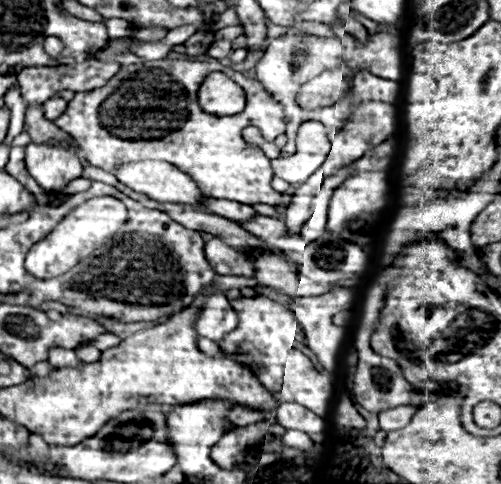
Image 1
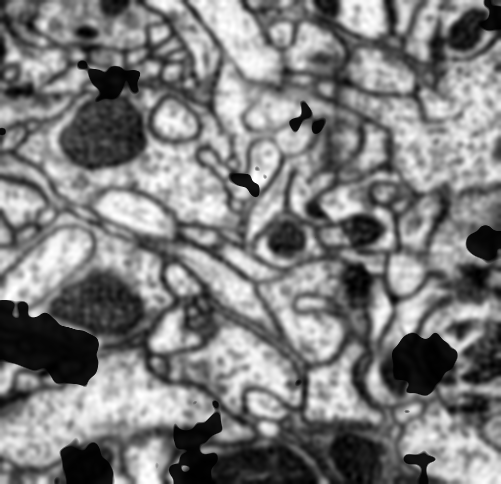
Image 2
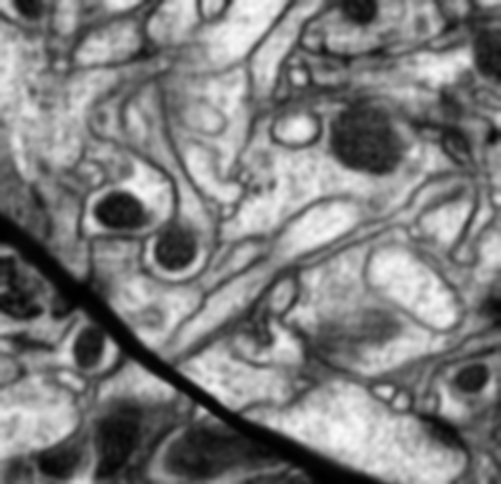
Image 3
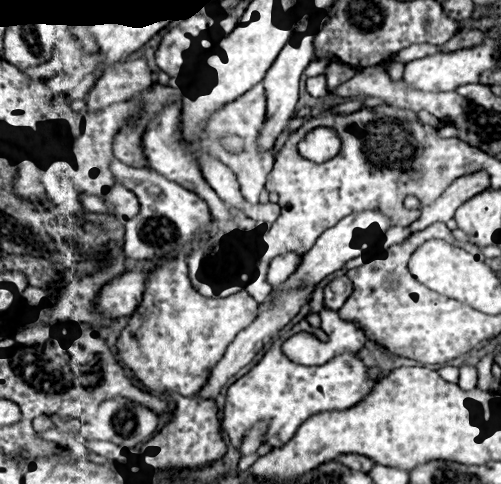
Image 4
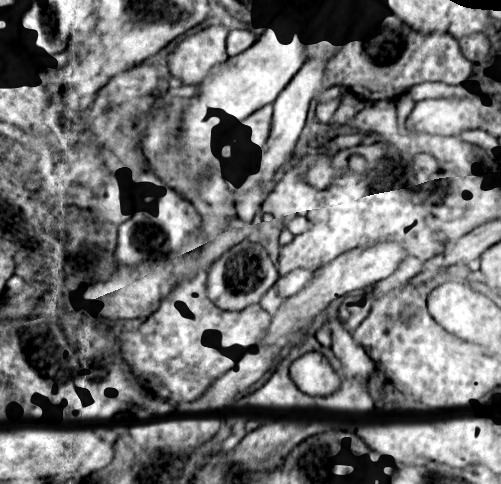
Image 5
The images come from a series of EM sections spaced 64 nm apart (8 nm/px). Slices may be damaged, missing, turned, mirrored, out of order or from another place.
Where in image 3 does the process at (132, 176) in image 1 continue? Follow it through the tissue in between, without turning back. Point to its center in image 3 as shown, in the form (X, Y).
(319, 225)

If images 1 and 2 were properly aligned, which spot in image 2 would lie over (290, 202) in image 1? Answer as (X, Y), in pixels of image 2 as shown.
(243, 222)

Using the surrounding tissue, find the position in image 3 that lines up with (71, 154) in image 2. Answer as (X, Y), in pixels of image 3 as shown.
(397, 161)

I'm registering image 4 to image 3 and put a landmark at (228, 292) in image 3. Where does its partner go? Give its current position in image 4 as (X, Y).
(279, 299)

